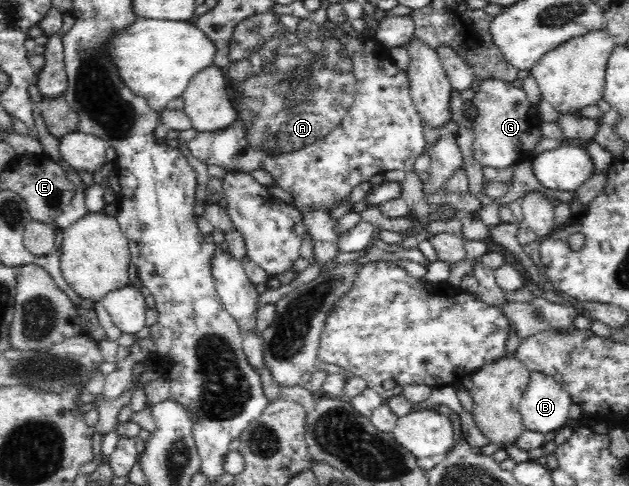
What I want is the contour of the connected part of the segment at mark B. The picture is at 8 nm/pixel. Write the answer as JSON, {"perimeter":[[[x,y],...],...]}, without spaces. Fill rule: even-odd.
{"perimeter":[[[531,374],[519,404],[523,424],[527,430],[540,432],[542,435],[558,432],[571,422],[568,408],[572,397],[550,374]]]}

